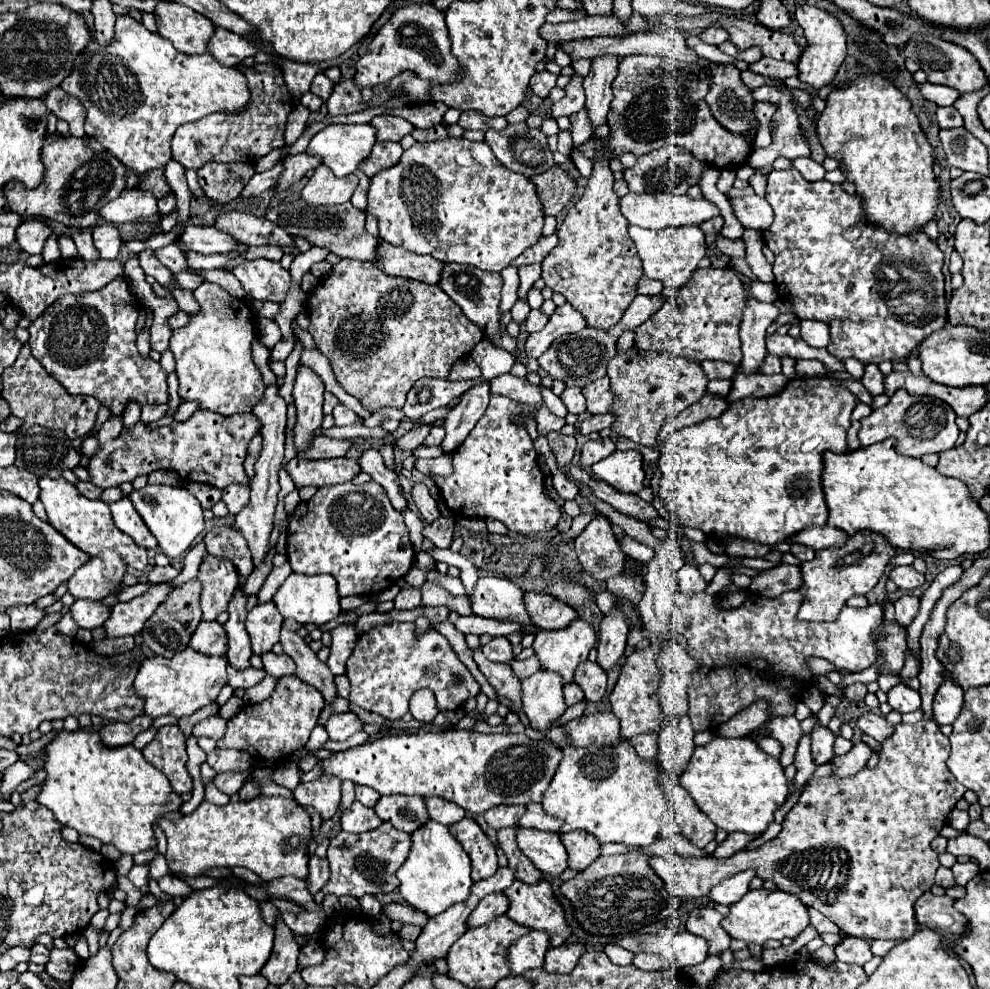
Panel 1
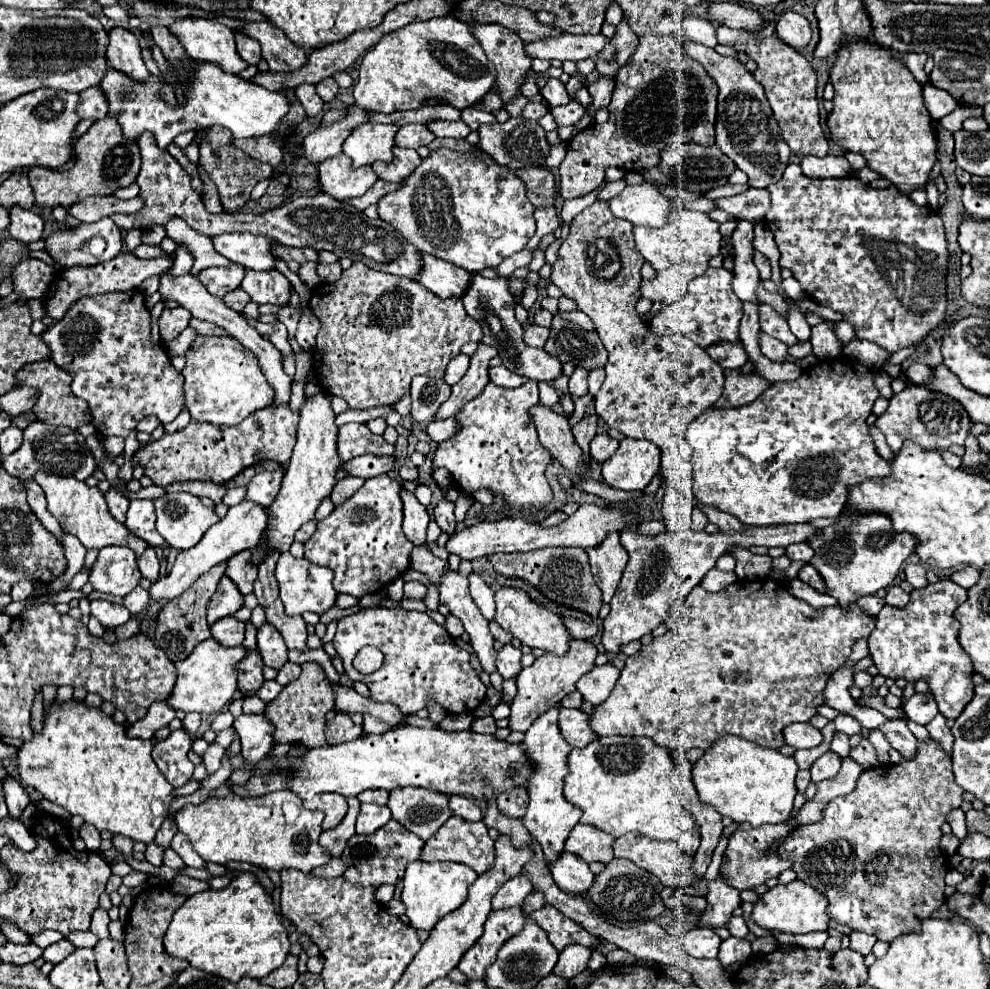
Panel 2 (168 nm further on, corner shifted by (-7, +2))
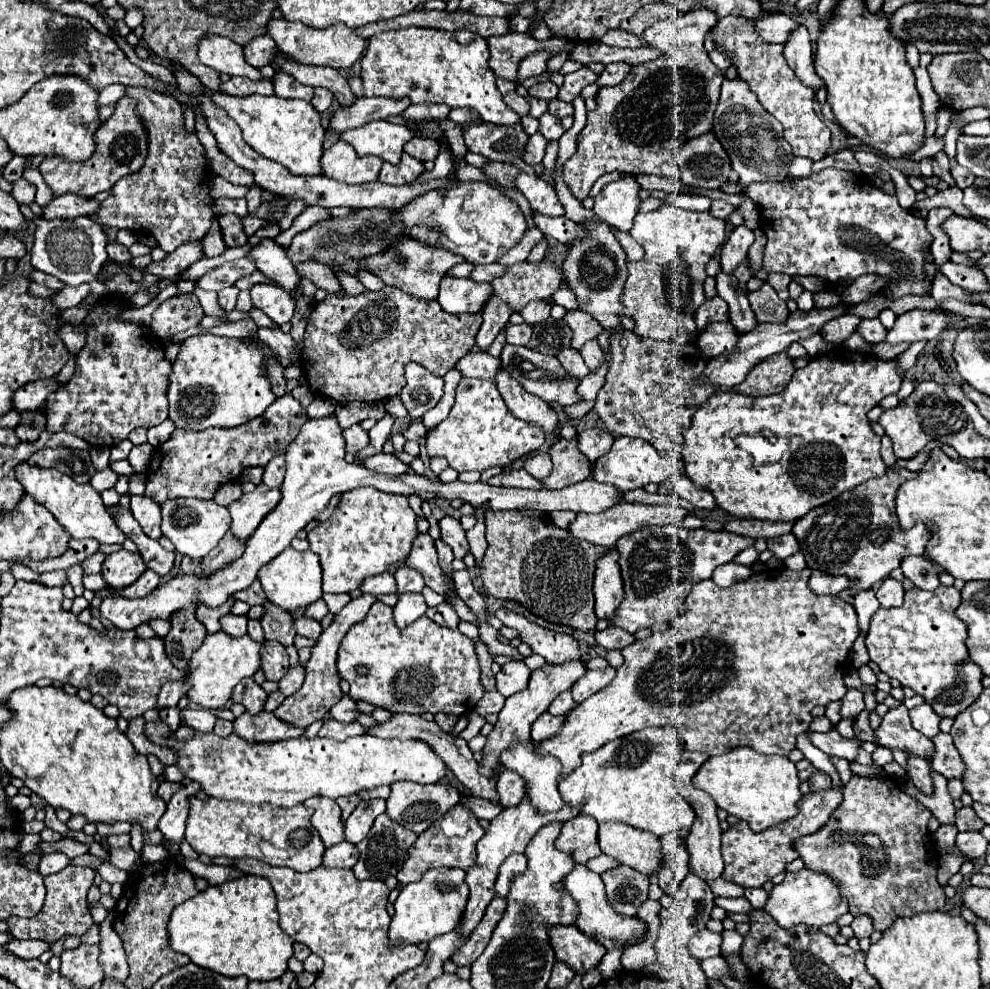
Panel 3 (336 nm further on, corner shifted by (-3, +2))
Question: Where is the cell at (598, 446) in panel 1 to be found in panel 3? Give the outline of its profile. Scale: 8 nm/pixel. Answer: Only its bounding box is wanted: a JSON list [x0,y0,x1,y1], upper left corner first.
[578,428,614,462]

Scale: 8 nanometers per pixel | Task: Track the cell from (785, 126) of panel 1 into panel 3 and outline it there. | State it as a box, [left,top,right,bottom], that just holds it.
[710,16,830,160]

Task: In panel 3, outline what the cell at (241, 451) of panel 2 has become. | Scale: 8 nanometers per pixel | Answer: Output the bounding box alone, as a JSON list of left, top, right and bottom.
[144,396,306,504]

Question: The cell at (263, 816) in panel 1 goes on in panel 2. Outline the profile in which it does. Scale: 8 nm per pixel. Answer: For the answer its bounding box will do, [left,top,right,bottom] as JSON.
[176,790,330,872]

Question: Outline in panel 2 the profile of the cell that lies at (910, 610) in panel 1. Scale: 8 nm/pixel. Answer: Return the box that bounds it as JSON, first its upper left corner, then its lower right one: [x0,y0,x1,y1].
[886,584,910,608]

